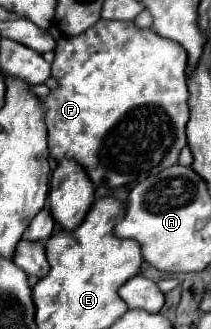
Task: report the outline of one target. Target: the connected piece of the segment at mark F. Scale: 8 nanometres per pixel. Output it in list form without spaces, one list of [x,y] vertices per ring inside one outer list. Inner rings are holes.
[[[101,19],[93,27],[89,27],[89,31],[85,31],[85,33],[81,33],[77,37],[61,37],[57,41],[55,61],[51,65],[51,75],[59,81],[59,87],[53,89],[43,99],[43,105],[47,107],[45,123],[47,123],[47,129],[49,129],[49,151],[51,151],[51,157],[57,159],[57,161],[63,159],[63,157],[77,159],[77,163],[81,163],[85,167],[85,171],[89,173],[91,181],[97,187],[127,185],[127,183],[133,183],[133,181],[147,179],[149,175],[157,175],[157,171],[163,171],[165,167],[171,167],[173,163],[177,163],[179,151],[187,145],[185,125],[187,125],[187,119],[189,119],[189,109],[187,109],[189,91],[187,91],[187,83],[185,83],[185,69],[187,69],[187,53],[185,53],[185,49],[181,49],[181,45],[177,41],[171,41],[171,39],[165,39],[161,35],[155,35],[153,29],[141,29],[133,21],[105,21],[105,19]]]

